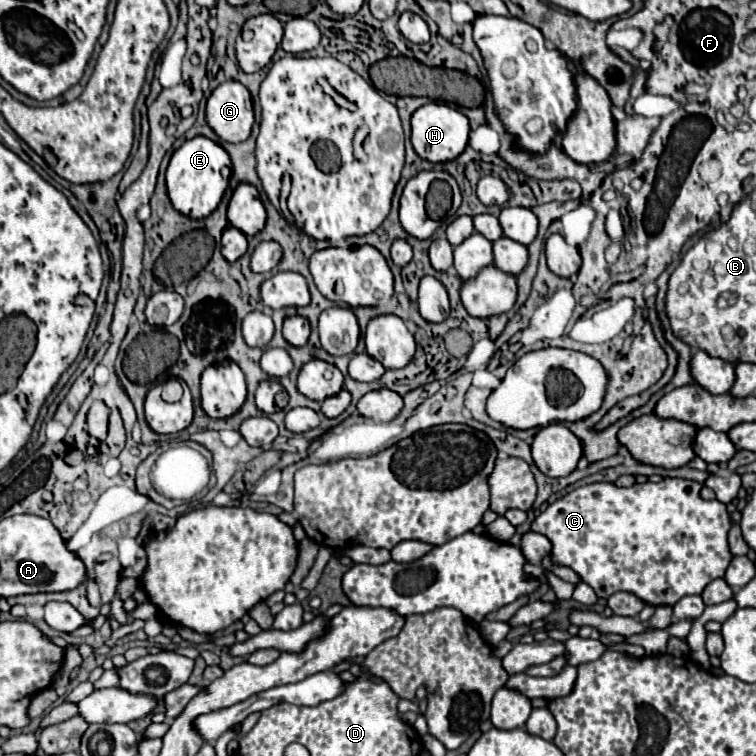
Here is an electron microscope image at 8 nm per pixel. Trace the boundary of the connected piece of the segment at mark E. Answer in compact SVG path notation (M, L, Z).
M196 136L192 140L186 140L172 154L172 160L166 170L168 196L174 208L188 218L206 218L208 214L212 214L212 210L216 210L216 206L220 204L224 190L228 188L228 182L220 174L224 166L232 166L232 162L222 146L208 140L206 136Z

